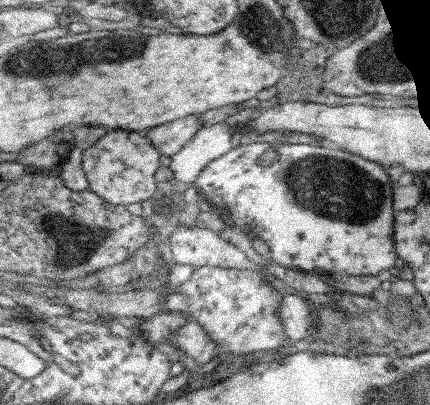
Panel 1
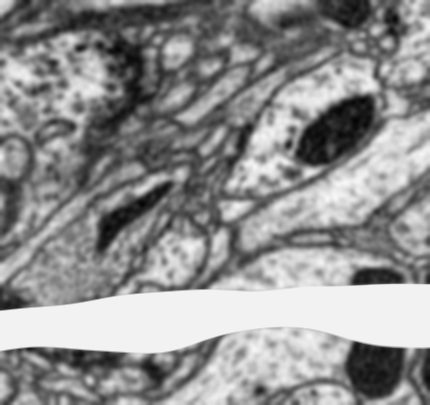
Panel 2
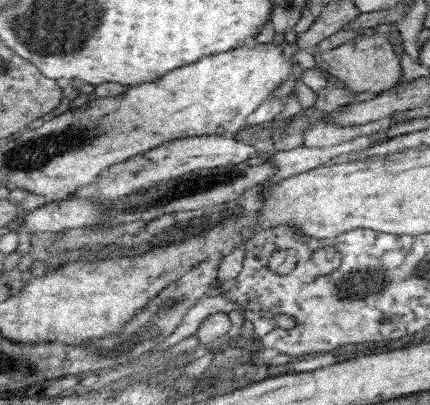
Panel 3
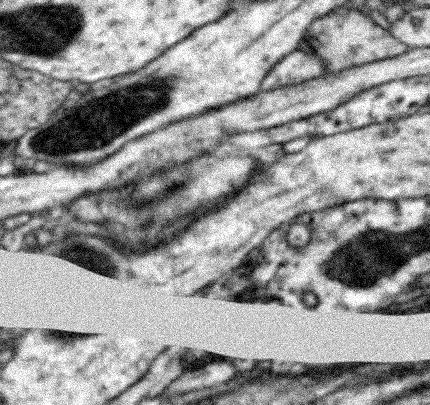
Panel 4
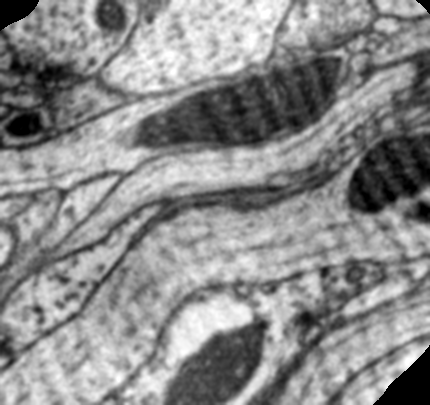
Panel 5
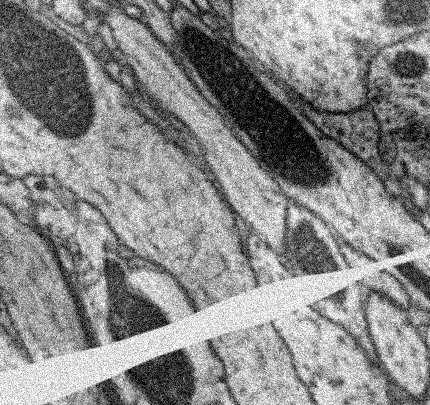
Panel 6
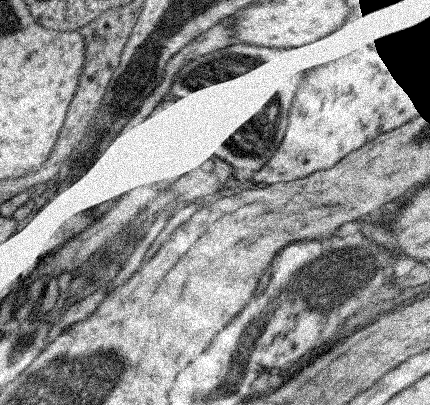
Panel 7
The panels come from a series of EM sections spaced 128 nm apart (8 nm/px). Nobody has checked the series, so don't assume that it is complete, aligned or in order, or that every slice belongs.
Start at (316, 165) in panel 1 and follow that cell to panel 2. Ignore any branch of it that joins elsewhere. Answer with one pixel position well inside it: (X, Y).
(319, 117)

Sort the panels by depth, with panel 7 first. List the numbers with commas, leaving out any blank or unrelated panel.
7, 6, 5, 4, 3, 2, 1

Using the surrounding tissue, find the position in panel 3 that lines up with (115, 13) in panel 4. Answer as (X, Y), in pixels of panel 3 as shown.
(123, 18)

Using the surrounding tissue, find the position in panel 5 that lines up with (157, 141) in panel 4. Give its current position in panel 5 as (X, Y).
(281, 152)

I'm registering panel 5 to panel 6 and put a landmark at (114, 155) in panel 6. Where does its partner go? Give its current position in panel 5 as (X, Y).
(317, 219)

